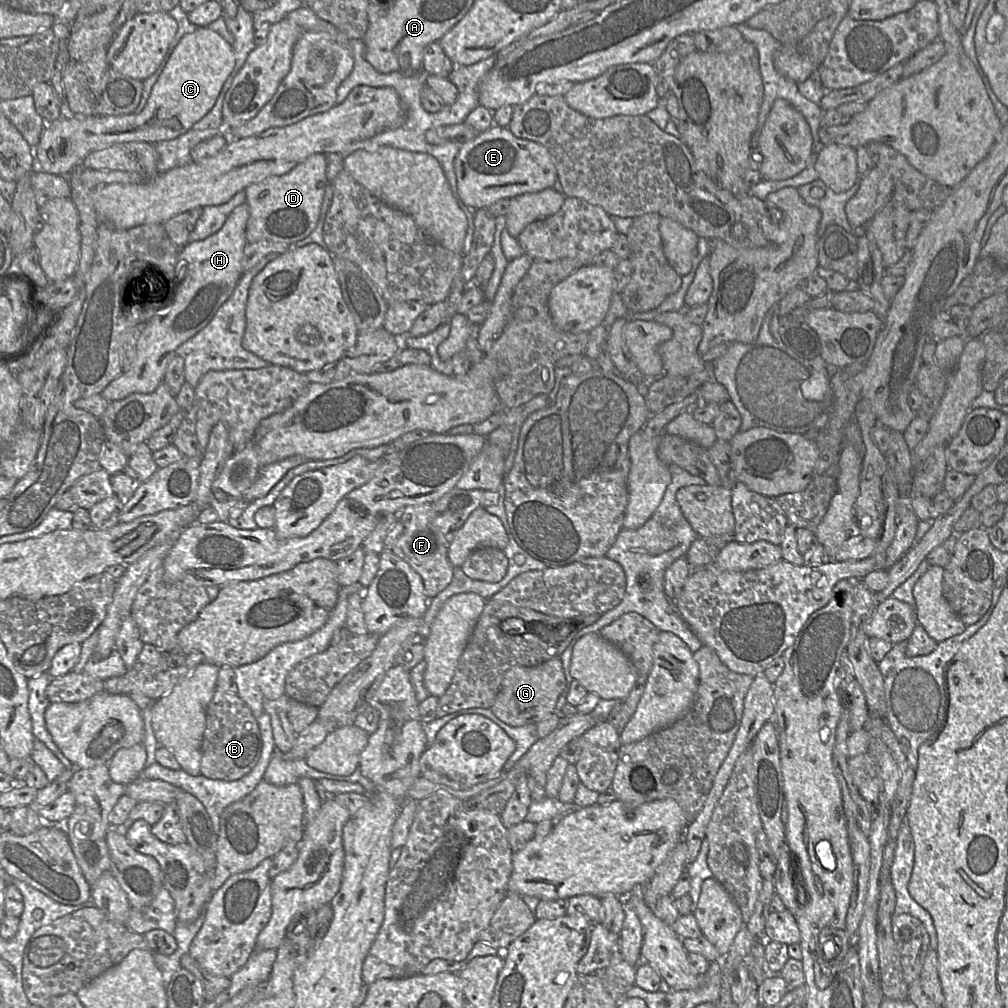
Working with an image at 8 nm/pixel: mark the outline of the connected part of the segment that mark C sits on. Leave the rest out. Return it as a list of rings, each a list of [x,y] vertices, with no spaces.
[[[198,27],[194,32],[189,34],[185,34],[178,45],[175,47],[173,52],[171,53],[169,60],[167,61],[163,71],[161,72],[158,80],[154,84],[151,90],[151,94],[149,99],[146,103],[146,106],[139,114],[125,114],[125,115],[92,115],[86,117],[60,117],[58,120],[47,123],[43,133],[41,134],[39,144],[35,147],[38,157],[39,168],[41,171],[54,174],[54,175],[61,175],[67,176],[70,171],[78,165],[83,165],[84,158],[92,151],[102,150],[104,148],[113,146],[119,143],[128,143],[128,142],[147,142],[156,144],[162,141],[169,141],[178,138],[179,136],[187,133],[189,130],[192,129],[195,123],[200,121],[215,105],[219,93],[228,78],[231,74],[235,66],[235,54],[233,47],[217,32],[209,29],[208,27]]]

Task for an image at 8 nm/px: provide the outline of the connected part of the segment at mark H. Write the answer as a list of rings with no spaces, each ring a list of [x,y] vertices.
[[[244,203],[232,211],[218,232],[204,240],[188,243],[180,249],[175,281],[169,283],[165,280],[164,295],[168,302],[144,326],[129,368],[101,392],[105,399],[111,402],[132,393],[151,393],[164,381],[167,366],[176,355],[177,348],[209,324],[243,276],[248,219],[249,208]]]

